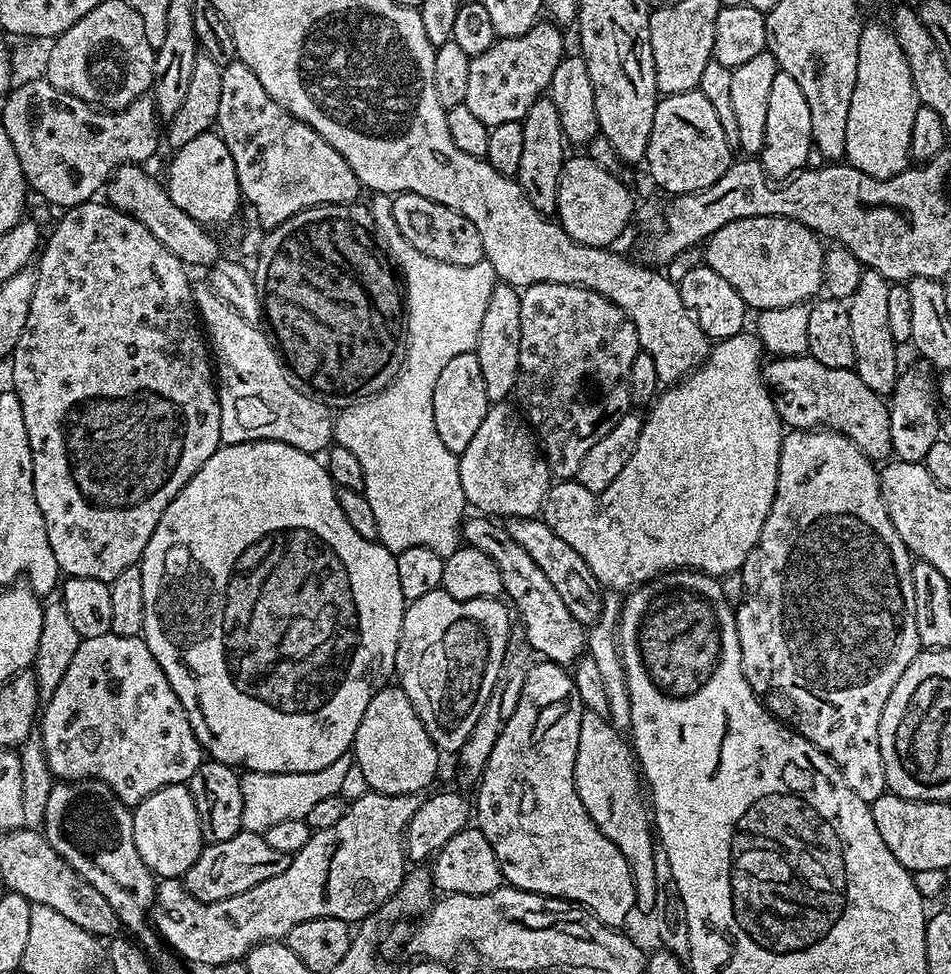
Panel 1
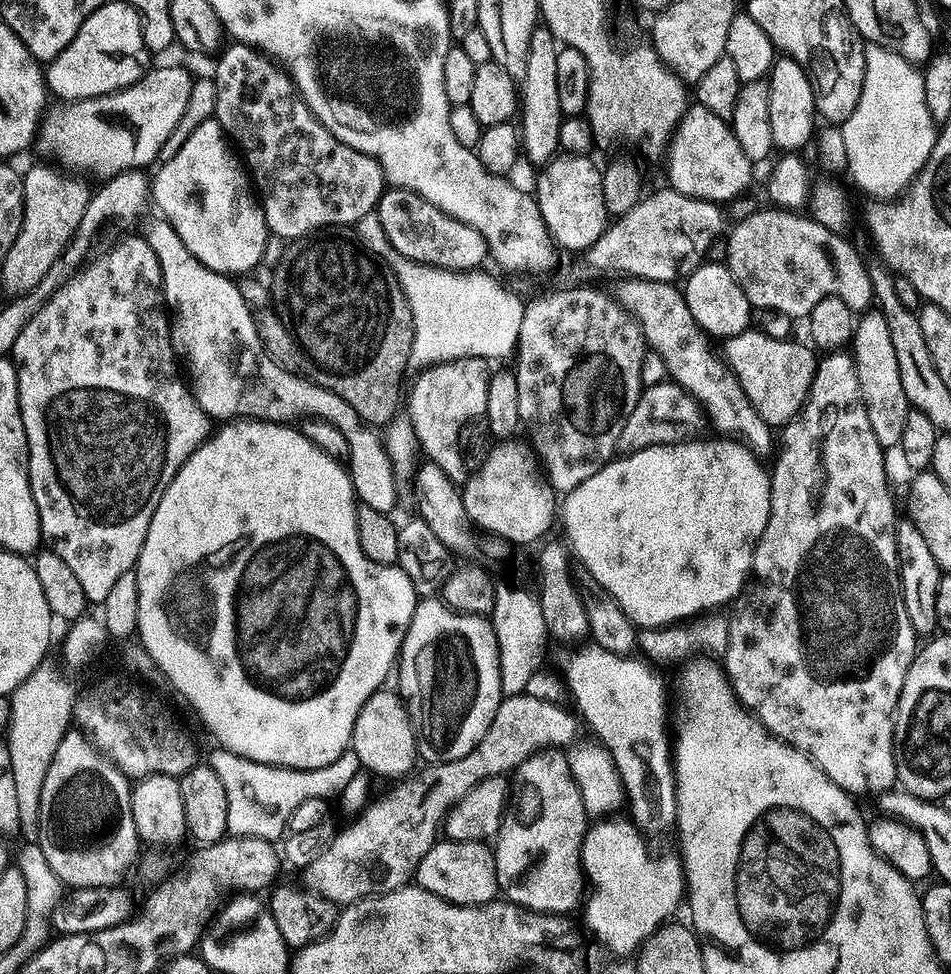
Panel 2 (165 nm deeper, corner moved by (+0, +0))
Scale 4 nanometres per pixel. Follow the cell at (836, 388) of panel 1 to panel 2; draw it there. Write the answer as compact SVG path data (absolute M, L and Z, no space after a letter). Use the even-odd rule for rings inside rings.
M755 330L727 337L725 344L728 345L722 348L722 355L754 410L770 426L783 426L791 422L792 417L804 407L808 391L812 389L817 353L807 343L795 344L792 340L779 340L776 336L767 336Z

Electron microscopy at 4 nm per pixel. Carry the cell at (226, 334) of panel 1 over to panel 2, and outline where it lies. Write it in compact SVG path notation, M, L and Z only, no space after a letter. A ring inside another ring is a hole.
M155 219L142 229L142 235L154 250L154 258L158 258L164 303L170 309L172 346L177 353L188 352L186 376L201 410L213 421L220 420L216 422L268 420L288 424L296 422L292 420L325 420L338 426L346 434L348 464L357 497L374 510L391 513L396 504L397 469L381 437L379 440L372 433L375 431L361 420L346 398L338 398L323 383L290 374L272 359L260 340L256 317L242 298L239 283L207 268L186 250L186 242L178 238L178 230L168 220Z

